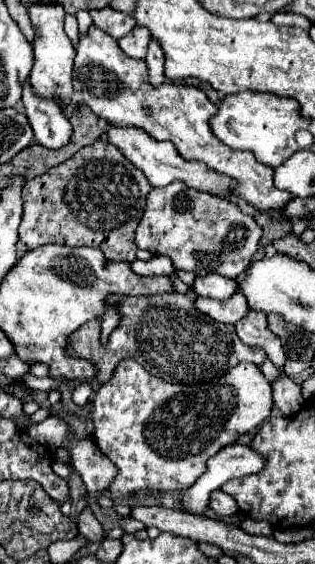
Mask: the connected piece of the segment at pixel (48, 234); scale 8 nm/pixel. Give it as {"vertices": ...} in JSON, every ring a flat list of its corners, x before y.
{"vertices":[[97,140,91,146,81,148,73,158,51,168,49,172,35,176,23,186,23,220,19,226,19,238,27,244,27,250,43,244,65,244,65,246,91,246,99,248,107,260,133,262,137,256,135,228,143,216,145,198,151,190,145,174,135,168,123,154,105,140]]}

